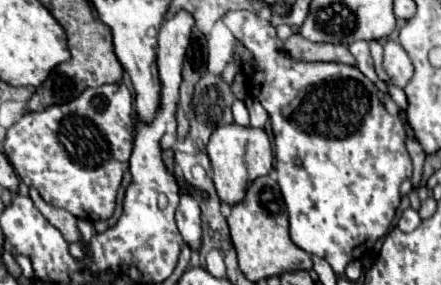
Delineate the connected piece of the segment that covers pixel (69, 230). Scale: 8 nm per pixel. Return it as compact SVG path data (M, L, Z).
M30 188L30 198L32 198L32 202L34 202L34 206L40 210L40 214L52 224L52 226L56 226L60 232L62 232L62 236L64 236L64 240L66 242L80 242L80 232L78 232L78 226L76 226L76 216L72 216L70 212L66 212L66 210L62 210L62 208L54 208L54 206L50 206L50 204L46 204L44 200L42 200L42 196L34 190L34 188Z

